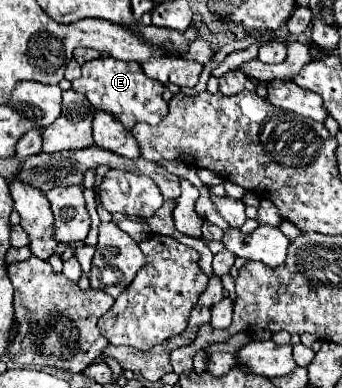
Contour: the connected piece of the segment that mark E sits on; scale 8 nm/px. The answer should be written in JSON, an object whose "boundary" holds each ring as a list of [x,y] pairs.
{"boundary":[[[101,56],[97,60],[89,60],[83,66],[83,76],[73,80],[73,90],[87,96],[87,100],[95,108],[103,108],[121,120],[121,124],[131,130],[139,122],[159,124],[167,116],[167,102],[163,100],[165,86],[157,80],[149,80],[139,62],[115,60],[111,56]]]}

